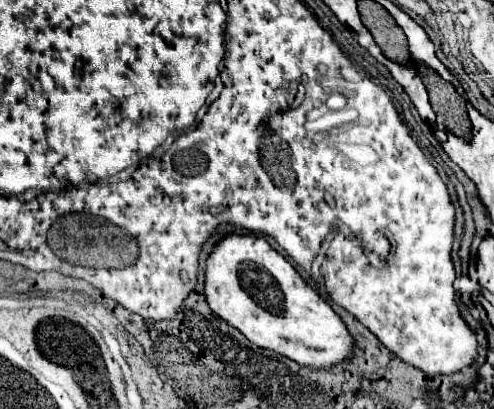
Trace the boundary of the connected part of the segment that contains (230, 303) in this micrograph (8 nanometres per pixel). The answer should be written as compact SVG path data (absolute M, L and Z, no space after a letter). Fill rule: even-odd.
M226 234L218 244L214 244L214 250L206 258L204 294L214 314L218 314L230 326L238 328L252 344L260 348L274 350L314 370L352 358L354 340L346 332L344 322L326 304L326 300L306 284L306 280L292 268L292 264L282 254L278 254L262 236Z

